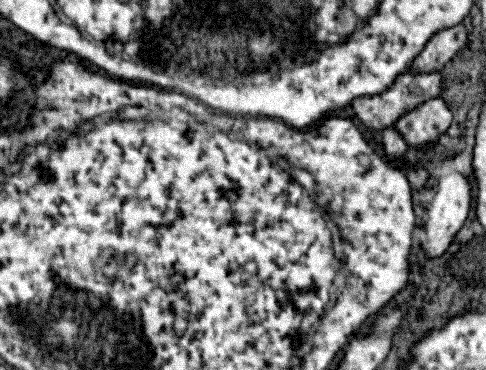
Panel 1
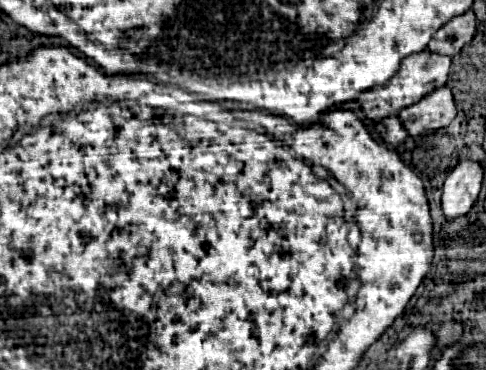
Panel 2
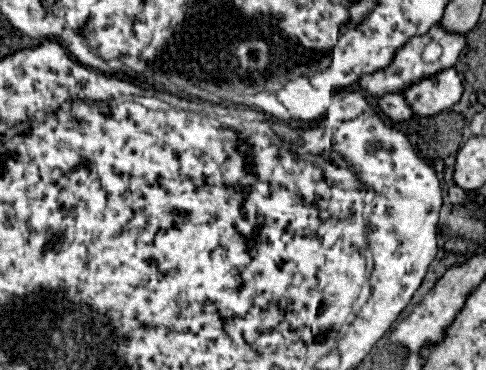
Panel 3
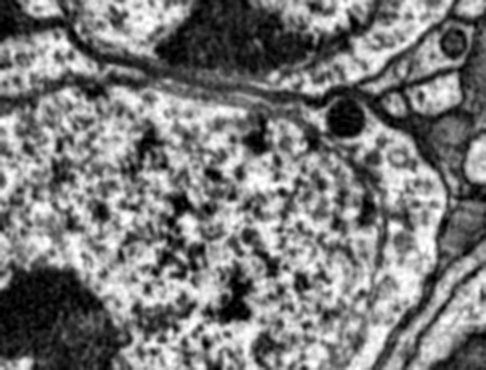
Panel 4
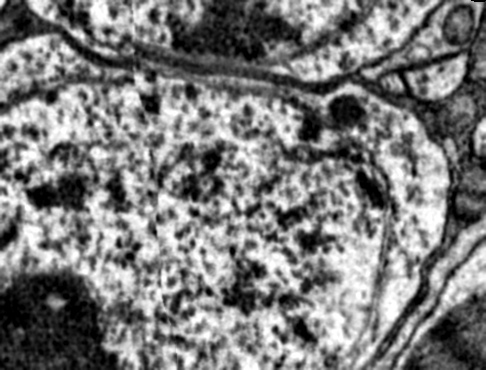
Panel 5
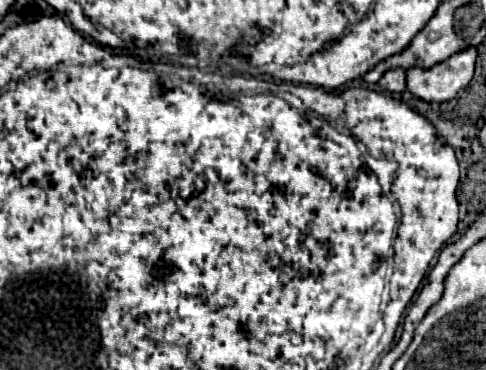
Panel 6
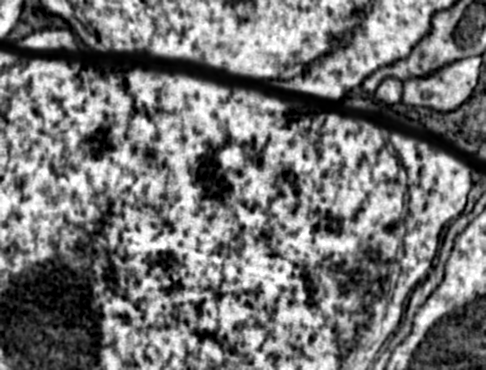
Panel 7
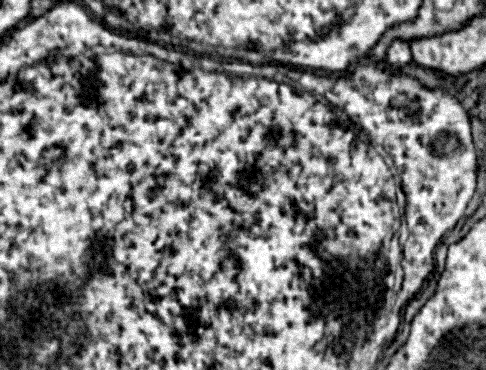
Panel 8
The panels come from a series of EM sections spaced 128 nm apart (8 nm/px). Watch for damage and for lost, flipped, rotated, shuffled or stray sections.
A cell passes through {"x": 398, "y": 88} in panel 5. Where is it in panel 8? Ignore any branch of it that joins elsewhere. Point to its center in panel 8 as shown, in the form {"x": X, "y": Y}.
{"x": 399, "y": 54}

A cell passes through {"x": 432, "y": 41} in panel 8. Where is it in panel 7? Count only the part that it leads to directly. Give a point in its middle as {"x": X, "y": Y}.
{"x": 446, "y": 90}

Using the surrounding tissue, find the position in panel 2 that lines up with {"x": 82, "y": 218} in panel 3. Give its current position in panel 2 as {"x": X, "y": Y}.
{"x": 83, "y": 207}

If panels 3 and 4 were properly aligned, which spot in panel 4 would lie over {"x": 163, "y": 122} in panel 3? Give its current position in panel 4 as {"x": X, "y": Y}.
{"x": 164, "y": 111}

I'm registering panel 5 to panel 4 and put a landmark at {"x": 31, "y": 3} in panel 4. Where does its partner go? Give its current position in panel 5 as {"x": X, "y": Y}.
{"x": 32, "y": 12}

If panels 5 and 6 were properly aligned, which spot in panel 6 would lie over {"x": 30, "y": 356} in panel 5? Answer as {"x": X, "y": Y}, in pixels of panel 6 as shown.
{"x": 29, "y": 347}

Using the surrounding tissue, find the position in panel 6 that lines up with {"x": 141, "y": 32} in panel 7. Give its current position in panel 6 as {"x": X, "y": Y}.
{"x": 148, "y": 7}

